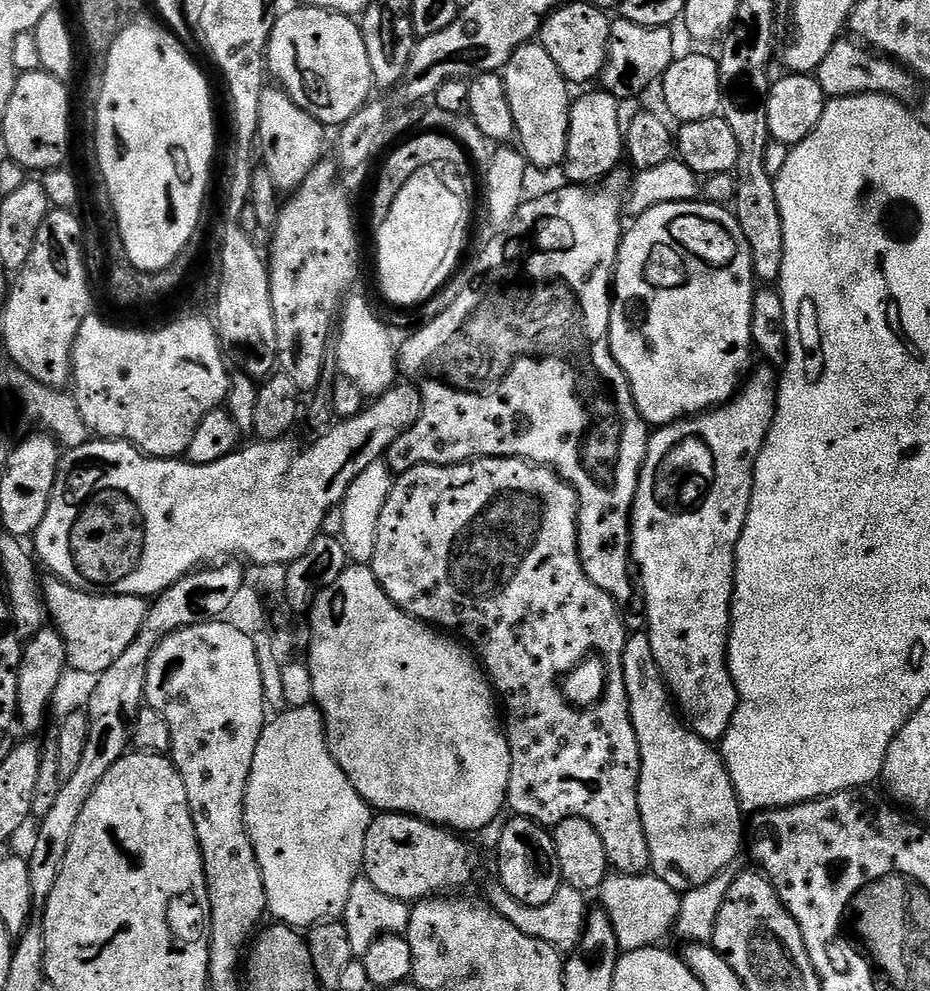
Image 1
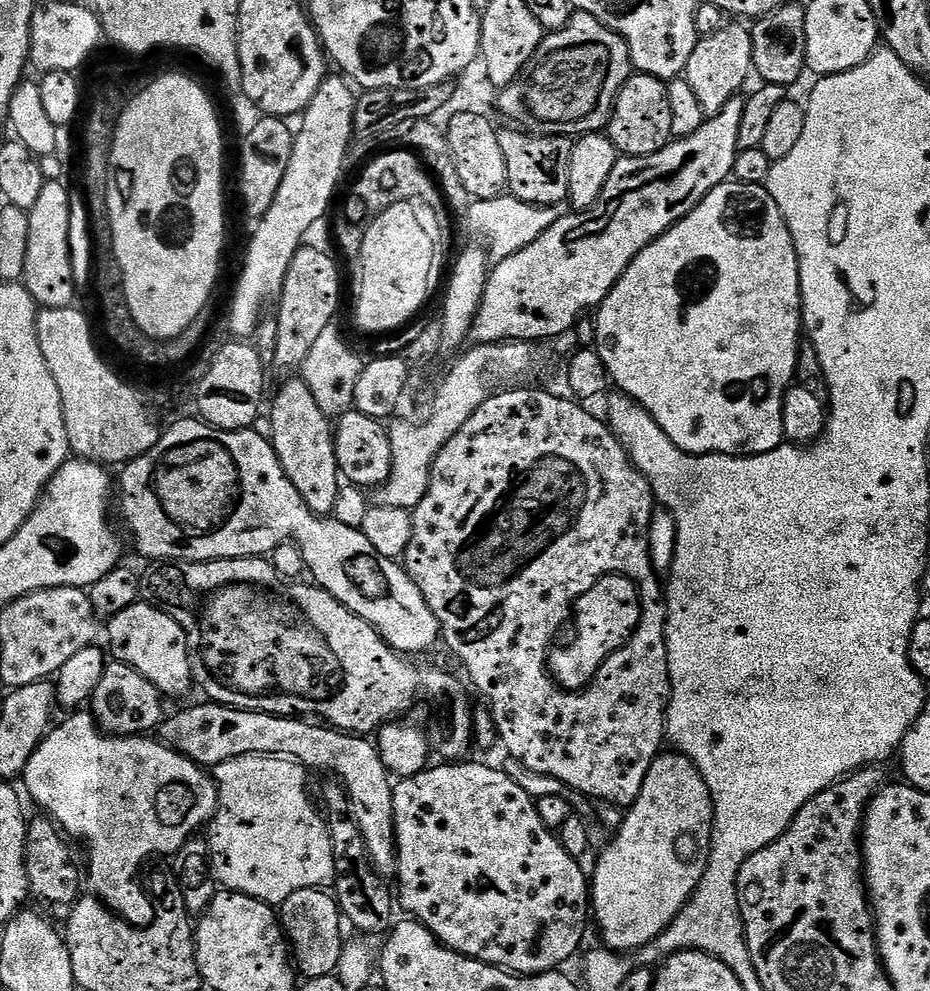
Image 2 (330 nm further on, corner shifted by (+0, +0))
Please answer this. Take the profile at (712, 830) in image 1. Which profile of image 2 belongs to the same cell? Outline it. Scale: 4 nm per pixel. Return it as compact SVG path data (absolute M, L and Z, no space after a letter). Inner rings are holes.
M661 754L650 766L650 770L646 774L646 782L642 786L642 790L638 794L638 798L624 812L624 821L620 829L603 845L600 857L596 860L596 869L590 872L590 908L594 913L594 924L600 927L600 936L603 947L612 949L613 952L621 954L635 954L641 948L645 948L650 942L654 942L664 931L671 926L674 918L688 904L689 898L694 894L694 890L698 886L702 874L708 865L708 855L710 854L710 846L712 845L712 795L706 786L706 782L702 778L702 774L690 763L685 756L679 754Z

